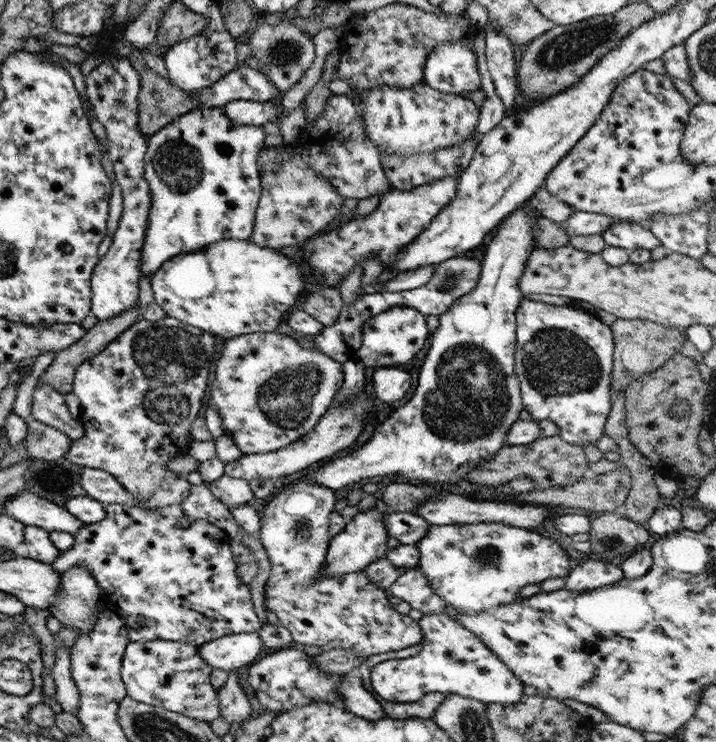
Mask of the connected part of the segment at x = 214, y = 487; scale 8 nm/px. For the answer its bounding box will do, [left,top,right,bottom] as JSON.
[207,475,255,507]

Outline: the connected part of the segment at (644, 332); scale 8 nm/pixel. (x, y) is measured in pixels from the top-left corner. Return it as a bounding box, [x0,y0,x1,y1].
[610,319,684,391]

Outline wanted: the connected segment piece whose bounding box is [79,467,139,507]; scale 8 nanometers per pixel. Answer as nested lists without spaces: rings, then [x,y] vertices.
[[[81,467],[79,487],[85,495],[101,504],[121,504],[123,506],[138,506],[139,501],[125,491],[125,487],[107,470],[97,467]]]

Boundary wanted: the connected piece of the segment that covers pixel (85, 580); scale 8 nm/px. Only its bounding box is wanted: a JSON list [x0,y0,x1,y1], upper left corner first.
[46,566,101,635]

